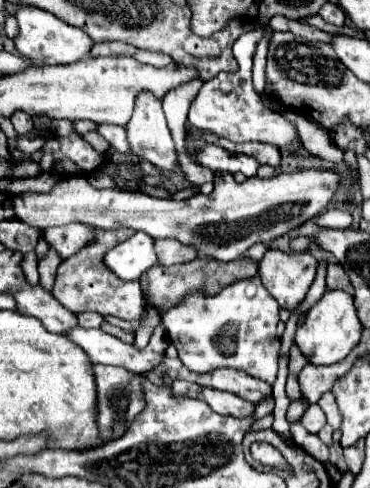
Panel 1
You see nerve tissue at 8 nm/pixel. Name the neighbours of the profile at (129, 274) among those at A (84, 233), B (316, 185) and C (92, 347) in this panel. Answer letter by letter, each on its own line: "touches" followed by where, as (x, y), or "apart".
A: apart
B: touches (147, 234)
C: apart

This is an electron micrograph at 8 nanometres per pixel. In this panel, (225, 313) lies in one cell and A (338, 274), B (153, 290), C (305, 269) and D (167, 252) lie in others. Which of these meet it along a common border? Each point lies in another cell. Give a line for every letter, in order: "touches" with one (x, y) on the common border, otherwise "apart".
A: apart
B: touches (206, 291)
C: touches (268, 291)
D: apart

